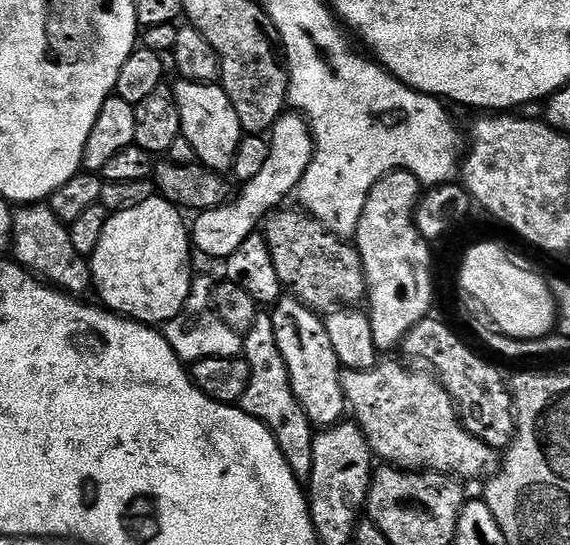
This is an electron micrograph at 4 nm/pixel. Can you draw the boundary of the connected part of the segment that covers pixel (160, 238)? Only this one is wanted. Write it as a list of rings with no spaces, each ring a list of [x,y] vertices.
[[[160,197],[110,214],[91,257],[91,283],[102,299],[98,300],[114,315],[164,325],[184,309],[191,282],[191,231],[184,217],[175,204]]]

